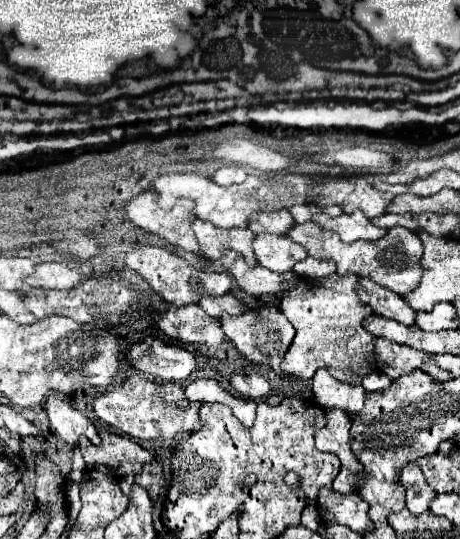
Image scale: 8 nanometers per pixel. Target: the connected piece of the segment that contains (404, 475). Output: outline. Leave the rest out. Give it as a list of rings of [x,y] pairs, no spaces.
[[[416,463],[404,465],[404,469],[400,473],[400,483],[406,489],[406,509],[414,515],[428,511],[428,505],[436,497],[436,491],[426,483],[426,479],[420,473],[420,467]]]

